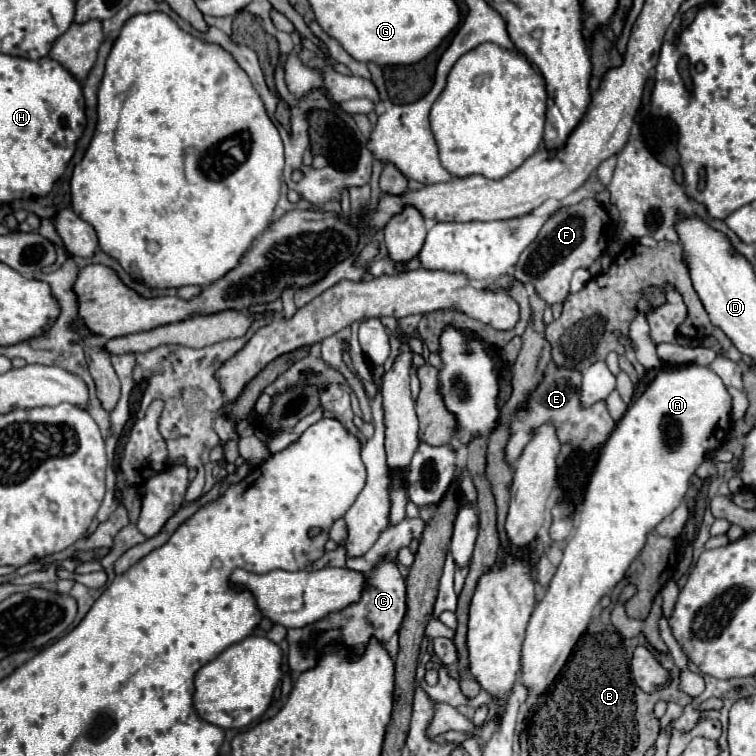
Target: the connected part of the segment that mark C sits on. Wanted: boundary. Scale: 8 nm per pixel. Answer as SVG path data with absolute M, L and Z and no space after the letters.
M383 561L379 563L367 579L367 585L363 589L363 597L359 603L349 605L347 609L339 613L331 613L325 619L307 625L303 629L289 629L287 631L287 641L289 641L289 665L293 665L293 671L301 673L311 667L315 667L317 657L327 643L343 643L357 653L363 651L367 641L371 637L377 637L379 641L389 641L401 627L401 621L407 613L407 603L405 603L405 577L399 573L397 565L393 561Z

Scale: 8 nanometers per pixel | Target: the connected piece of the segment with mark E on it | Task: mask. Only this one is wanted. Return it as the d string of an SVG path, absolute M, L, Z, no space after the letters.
M559 367L559 369L553 369L545 375L543 383L529 395L527 407L513 415L511 439L509 439L509 445L505 449L505 459L509 463L513 463L521 455L521 449L529 443L533 431L539 425L549 423L549 421L555 423L555 429L557 429L557 435L559 435L561 443L571 443L573 447L579 447L583 451L591 451L593 447L603 445L607 441L609 433L615 427L615 421L611 419L611 415L605 407L605 401L599 401L593 407L583 409L581 403L579 403L579 393L577 393L579 387L581 387L581 373L579 371Z

